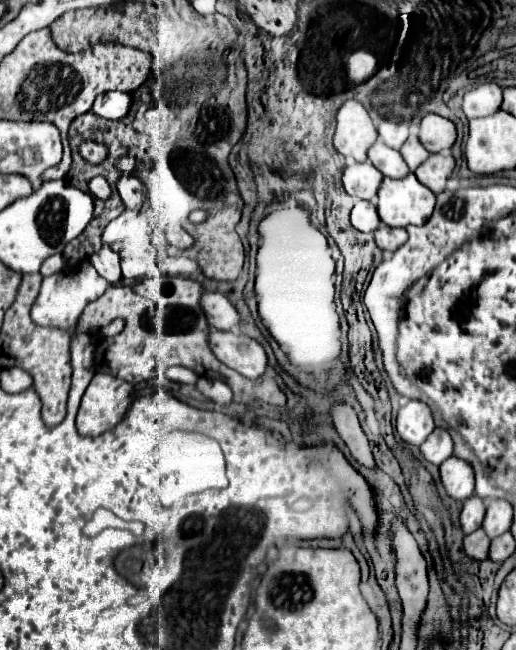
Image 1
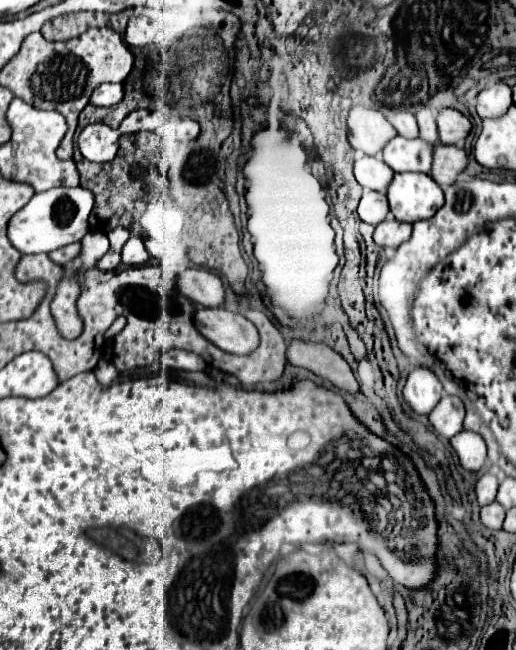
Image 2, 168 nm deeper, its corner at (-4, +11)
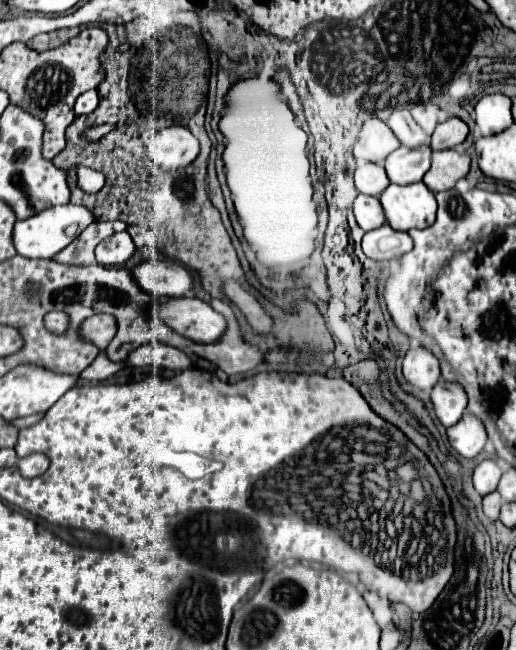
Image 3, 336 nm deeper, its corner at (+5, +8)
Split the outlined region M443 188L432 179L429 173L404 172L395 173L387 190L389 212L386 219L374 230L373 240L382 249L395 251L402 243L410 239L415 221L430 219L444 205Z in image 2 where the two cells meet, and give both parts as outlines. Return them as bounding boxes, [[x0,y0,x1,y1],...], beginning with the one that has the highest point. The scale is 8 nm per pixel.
[[387,172,444,223],[373,213,413,251]]

